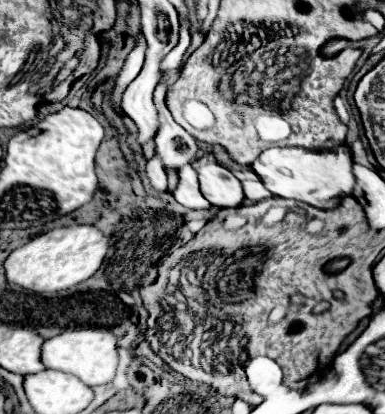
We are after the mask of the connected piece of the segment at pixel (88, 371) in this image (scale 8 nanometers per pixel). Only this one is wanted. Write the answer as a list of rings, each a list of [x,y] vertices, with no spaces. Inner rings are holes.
[[[66,329],[60,335],[54,335],[42,343],[40,361],[48,369],[76,375],[88,385],[104,385],[116,373],[116,337],[108,329]]]

